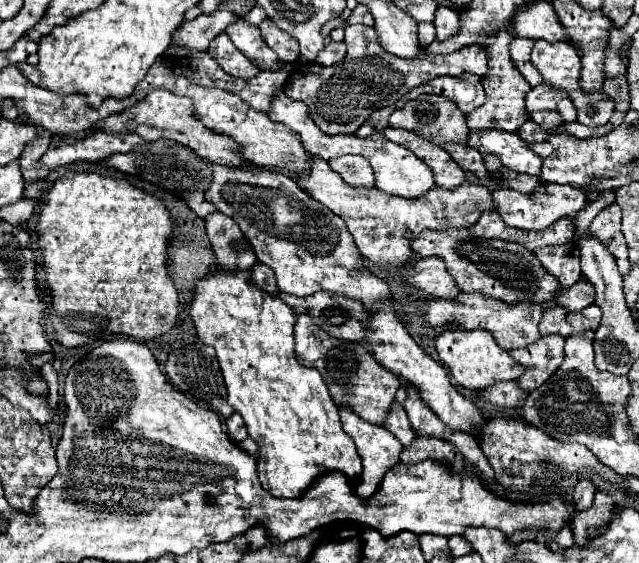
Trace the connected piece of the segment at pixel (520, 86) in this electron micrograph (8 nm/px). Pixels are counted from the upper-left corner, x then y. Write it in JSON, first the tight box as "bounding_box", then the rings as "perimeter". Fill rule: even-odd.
{"bounding_box":[467,24,531,132],"perimeter":[[[507,24],[503,30],[499,30],[495,36],[491,36],[485,44],[485,50],[489,54],[489,70],[481,78],[481,84],[485,88],[487,100],[483,106],[479,106],[477,110],[473,110],[467,116],[467,126],[473,132],[483,132],[483,130],[493,130],[493,128],[517,132],[519,126],[523,126],[523,122],[529,120],[529,110],[525,110],[525,94],[531,90],[531,86],[525,82],[525,78],[519,74],[519,70],[511,62],[511,56],[509,56],[511,40],[513,40],[513,36],[511,36],[509,24]]]}

